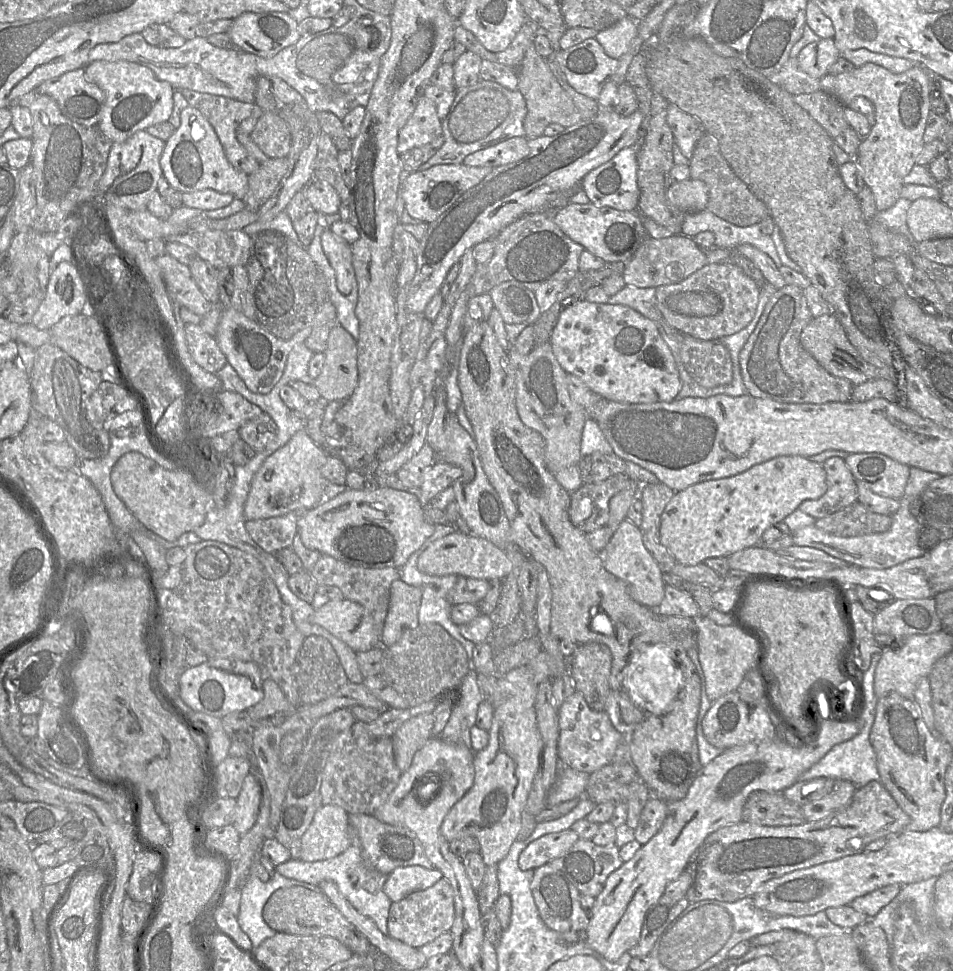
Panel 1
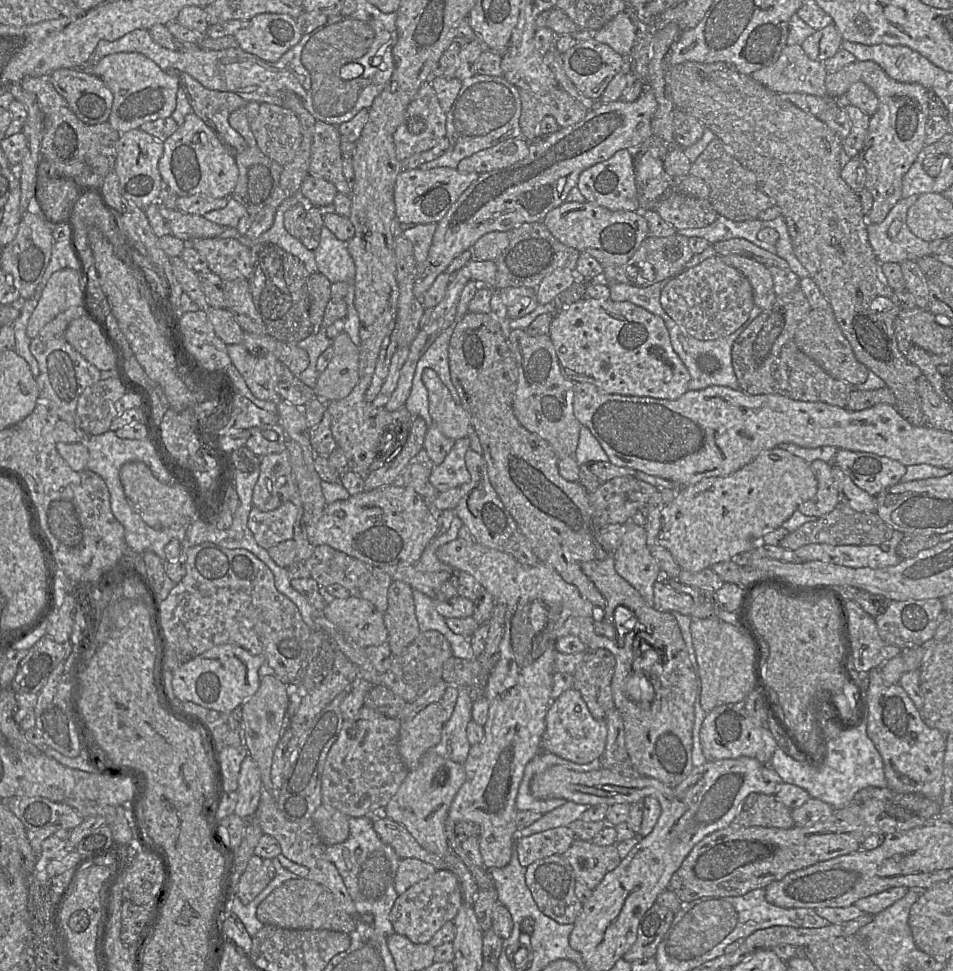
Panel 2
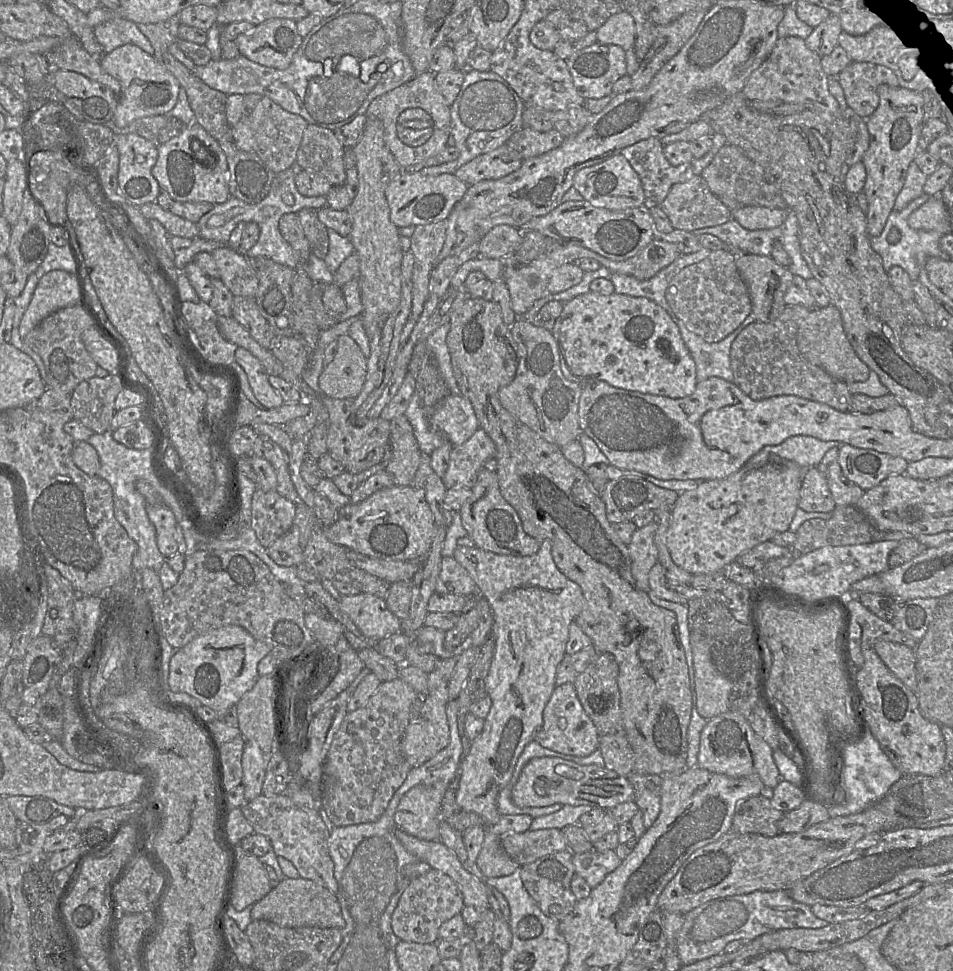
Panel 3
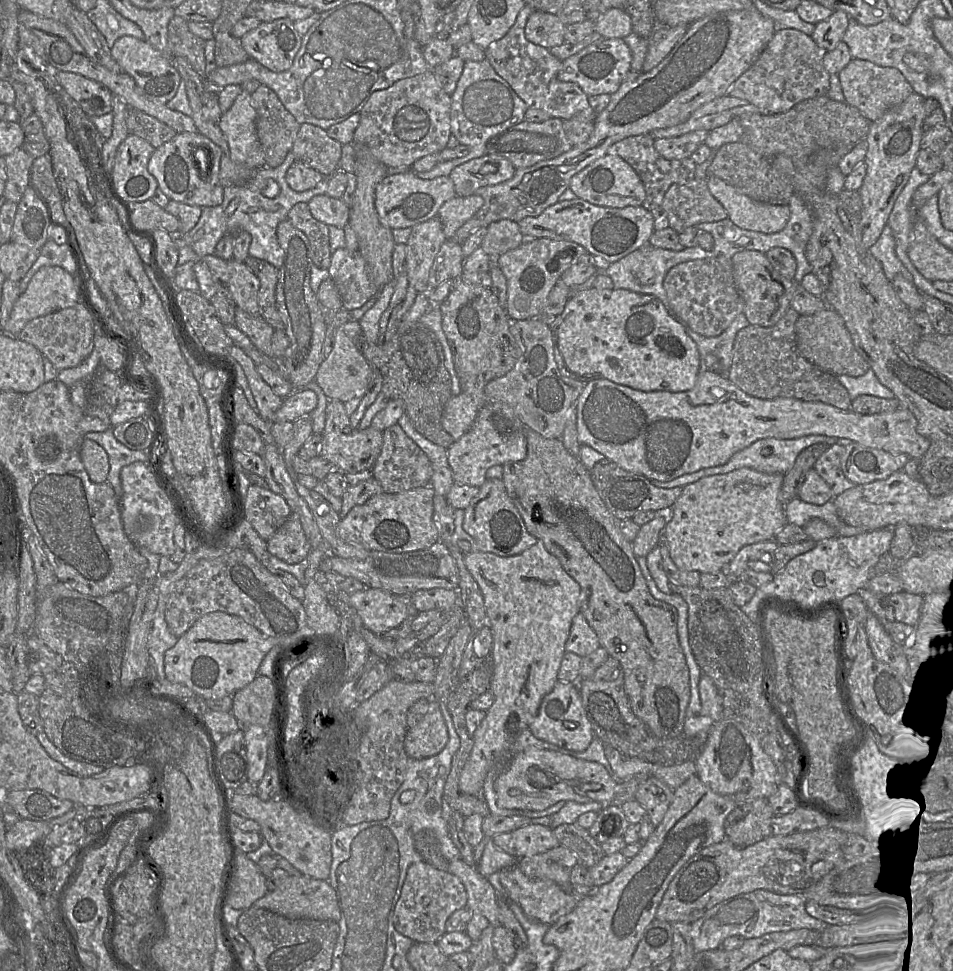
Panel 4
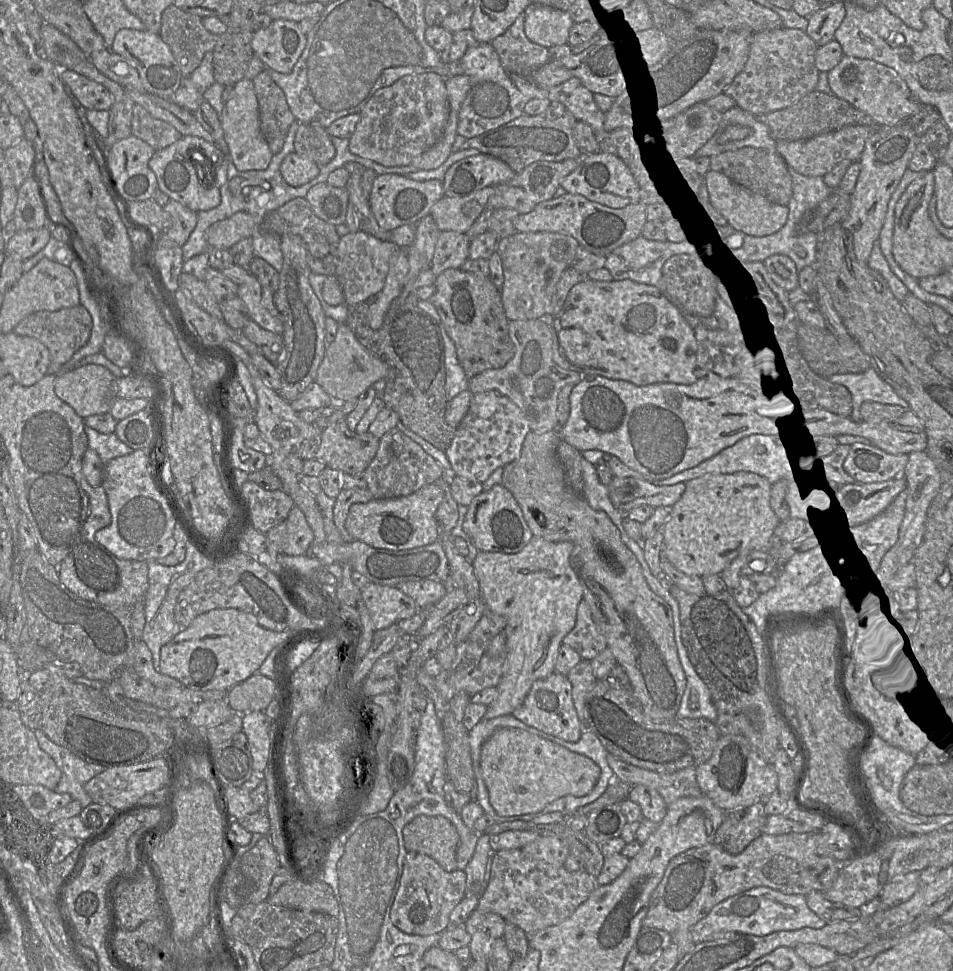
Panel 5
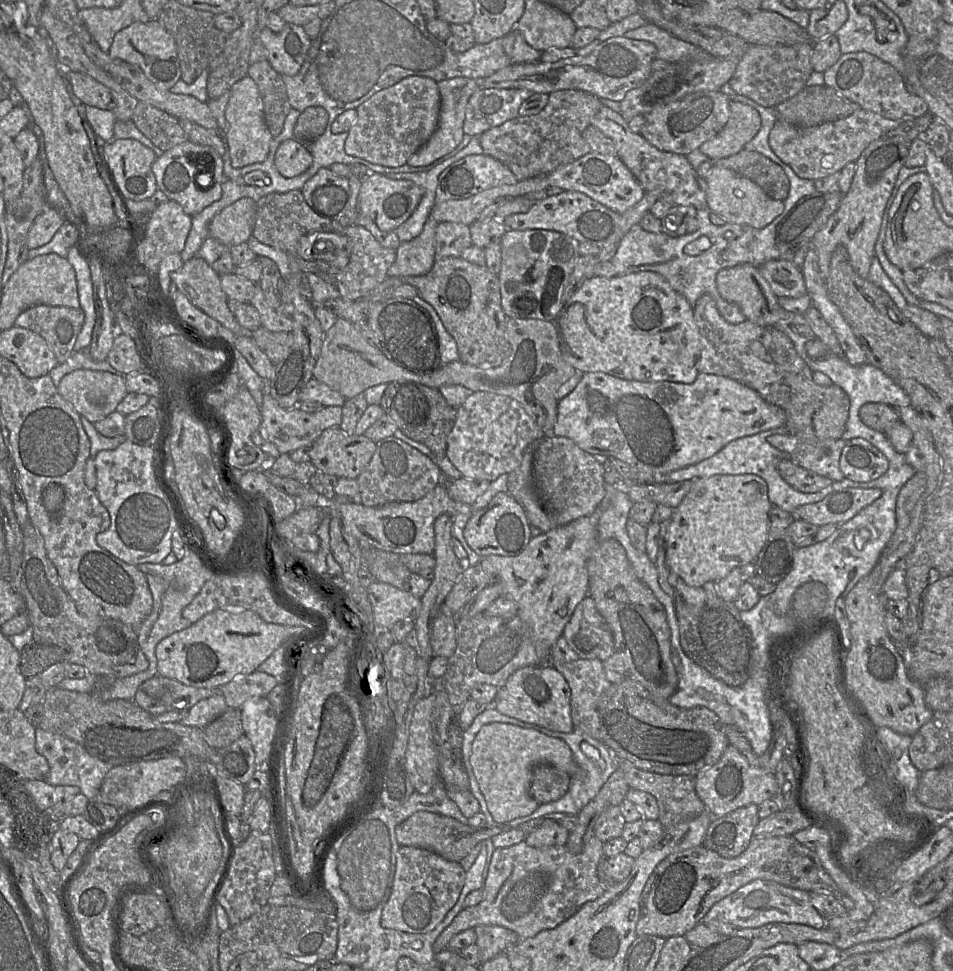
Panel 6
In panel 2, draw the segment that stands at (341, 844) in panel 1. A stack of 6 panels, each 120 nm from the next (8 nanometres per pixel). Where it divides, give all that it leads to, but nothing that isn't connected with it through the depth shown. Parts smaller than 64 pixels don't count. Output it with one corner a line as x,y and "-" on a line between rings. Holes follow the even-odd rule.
321,804
312,820
324,846
340,844
349,837
349,817
331,806

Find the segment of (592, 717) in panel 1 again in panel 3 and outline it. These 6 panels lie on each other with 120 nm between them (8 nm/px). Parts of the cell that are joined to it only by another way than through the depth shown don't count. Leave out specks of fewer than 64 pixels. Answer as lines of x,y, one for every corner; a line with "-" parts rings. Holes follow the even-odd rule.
573,683
555,687
543,710
543,724
534,740
555,752
578,757
586,757
599,748
600,734
585,712

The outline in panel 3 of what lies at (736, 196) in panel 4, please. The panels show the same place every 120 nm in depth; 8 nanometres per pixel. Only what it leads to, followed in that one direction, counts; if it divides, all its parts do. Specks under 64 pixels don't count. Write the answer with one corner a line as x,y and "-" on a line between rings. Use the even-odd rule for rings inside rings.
742,206
732,211
732,217
745,229
772,229
780,226
788,214
787,208

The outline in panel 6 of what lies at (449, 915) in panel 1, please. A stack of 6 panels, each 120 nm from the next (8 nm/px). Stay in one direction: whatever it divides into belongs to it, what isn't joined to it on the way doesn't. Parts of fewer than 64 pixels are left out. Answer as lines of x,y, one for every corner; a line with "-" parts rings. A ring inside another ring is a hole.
400,846
392,891
381,913
381,926
412,934
430,932
457,902
465,878
466,871
459,862
446,860
423,848

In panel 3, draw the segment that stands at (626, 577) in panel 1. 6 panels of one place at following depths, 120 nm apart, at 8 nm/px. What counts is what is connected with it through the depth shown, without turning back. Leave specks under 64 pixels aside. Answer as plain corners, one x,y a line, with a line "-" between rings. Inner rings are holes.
654,521
641,528
637,527
628,544
631,573
636,587
647,593
652,590
649,583
650,570
658,562
658,549
654,541
657,528

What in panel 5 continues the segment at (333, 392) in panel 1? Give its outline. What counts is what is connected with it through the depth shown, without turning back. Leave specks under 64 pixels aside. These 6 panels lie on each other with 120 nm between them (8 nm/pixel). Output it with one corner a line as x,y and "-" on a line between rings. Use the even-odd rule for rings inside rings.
340,323
334,341
326,347
315,381
336,403
341,403
357,399
378,380
385,379
387,374
388,365
362,345
346,323

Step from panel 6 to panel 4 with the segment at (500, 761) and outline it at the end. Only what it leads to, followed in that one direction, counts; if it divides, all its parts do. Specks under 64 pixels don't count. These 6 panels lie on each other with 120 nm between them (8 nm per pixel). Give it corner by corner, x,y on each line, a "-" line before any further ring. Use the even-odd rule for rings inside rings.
529,746
512,757
507,768
495,779
494,790
499,808
543,811
560,801
607,805
615,794
618,782
598,762

